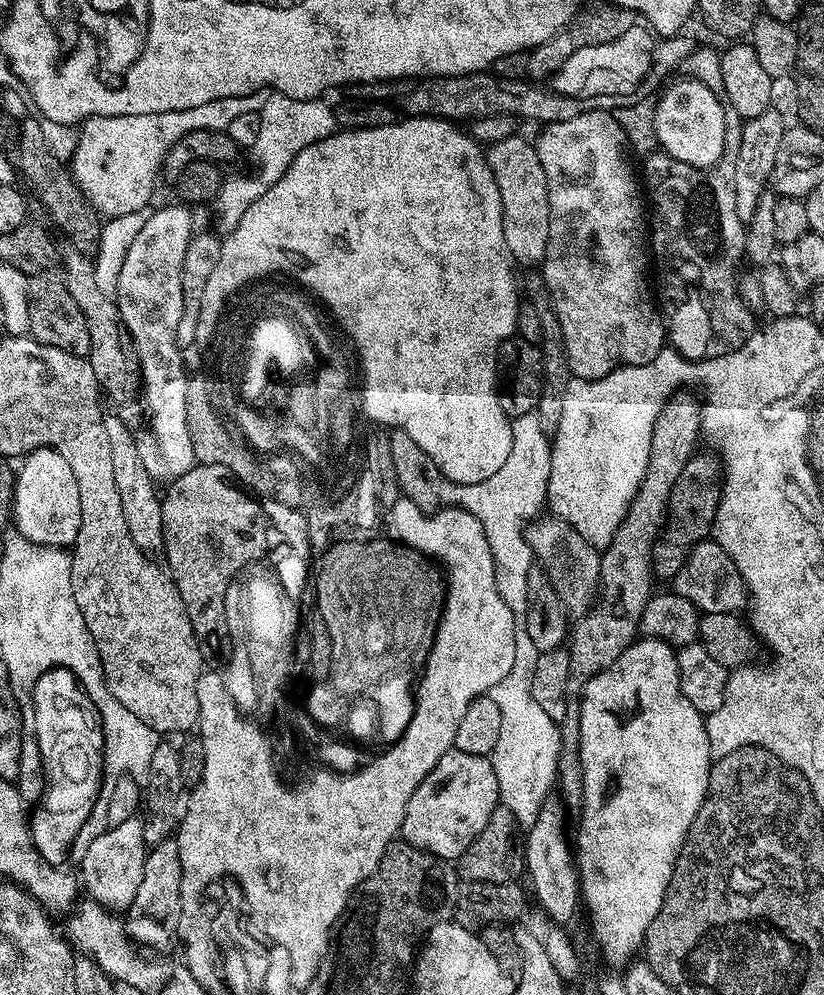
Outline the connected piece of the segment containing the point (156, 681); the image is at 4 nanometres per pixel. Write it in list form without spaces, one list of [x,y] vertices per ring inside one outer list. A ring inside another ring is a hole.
[[[114,478],[100,480],[100,486],[96,488],[96,500],[90,492],[88,500],[82,502],[82,526],[70,555],[74,602],[96,643],[108,692],[114,694],[114,698],[118,698],[126,710],[142,718],[142,722],[146,722],[146,726],[155,732],[188,732],[191,728],[193,731],[200,718],[198,678],[202,671],[202,657],[194,638],[194,626],[190,626],[186,606],[171,575],[161,565],[160,569],[152,561],[155,559],[142,551],[130,536],[126,514],[122,510],[122,498],[118,498],[118,485]]]

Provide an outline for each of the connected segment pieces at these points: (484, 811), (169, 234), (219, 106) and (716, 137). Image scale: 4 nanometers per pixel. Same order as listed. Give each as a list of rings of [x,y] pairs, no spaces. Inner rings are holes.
[[[453,747],[438,758],[434,770],[410,794],[399,835],[403,843],[418,850],[426,850],[449,862],[459,861],[474,838],[482,834],[482,826],[486,826],[490,814],[500,804],[499,790],[500,779],[494,774],[489,757],[466,754]]]
[[[175,203],[168,204],[157,212],[153,211],[146,226],[142,226],[142,230],[138,230],[134,237],[134,242],[130,242],[130,250],[126,250],[126,258],[122,258],[122,270],[118,270],[118,286],[114,297],[140,360],[142,408],[146,416],[148,412],[148,433],[144,437],[141,435],[138,443],[142,462],[156,482],[174,481],[196,464],[194,446],[190,446],[190,430],[186,426],[186,390],[190,372],[184,369],[185,353],[176,341],[178,318],[182,318],[182,258],[186,258],[186,246],[194,235],[193,209],[183,203]]]
[[[262,87],[245,96],[218,98],[203,106],[190,106],[190,110],[170,110],[162,114],[91,116],[78,128],[77,149],[70,161],[72,177],[101,217],[134,214],[134,210],[149,207],[148,199],[156,188],[156,175],[161,175],[164,159],[174,142],[194,130],[223,132],[233,118],[259,112],[269,95],[269,89]]]
[[[689,78],[680,80],[657,99],[653,122],[657,145],[666,155],[687,165],[710,168],[724,155],[725,105],[704,83]]]

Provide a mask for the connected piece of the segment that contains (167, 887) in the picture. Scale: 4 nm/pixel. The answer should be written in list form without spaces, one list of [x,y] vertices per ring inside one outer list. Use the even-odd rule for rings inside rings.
[[[169,838],[151,845],[147,849],[144,858],[144,869],[142,870],[142,882],[138,885],[138,894],[134,894],[134,902],[126,909],[123,917],[124,929],[128,931],[128,936],[132,943],[141,949],[149,950],[153,948],[153,953],[164,954],[168,947],[178,940],[180,931],[180,911],[182,910],[182,858],[178,850],[178,842],[174,838]]]

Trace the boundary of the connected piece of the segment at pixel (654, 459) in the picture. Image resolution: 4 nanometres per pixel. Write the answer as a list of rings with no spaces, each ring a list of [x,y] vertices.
[[[681,390],[664,403],[664,408],[656,416],[656,422],[652,427],[652,444],[648,447],[646,474],[640,478],[638,490],[632,494],[632,501],[622,522],[613,531],[612,541],[603,549],[600,557],[598,595],[590,611],[579,617],[570,628],[570,639],[567,641],[566,647],[573,677],[591,678],[598,675],[602,670],[609,668],[628,649],[628,645],[637,639],[642,610],[646,610],[646,602],[654,595],[652,548],[656,545],[656,539],[663,532],[668,518],[668,503],[672,493],[672,484],[678,482],[678,474],[682,474],[682,466],[686,466],[688,459],[697,451],[696,438],[698,440],[702,434],[700,431],[700,405],[701,401],[691,391]]]

